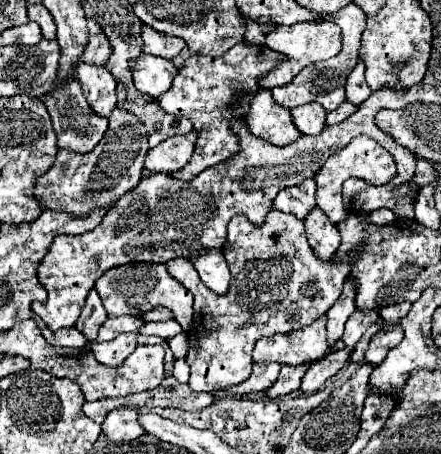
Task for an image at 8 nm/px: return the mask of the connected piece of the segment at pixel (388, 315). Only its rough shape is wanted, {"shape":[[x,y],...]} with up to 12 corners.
{"shape":[[409,302],[385,306],[381,320],[395,324],[411,310]]}

